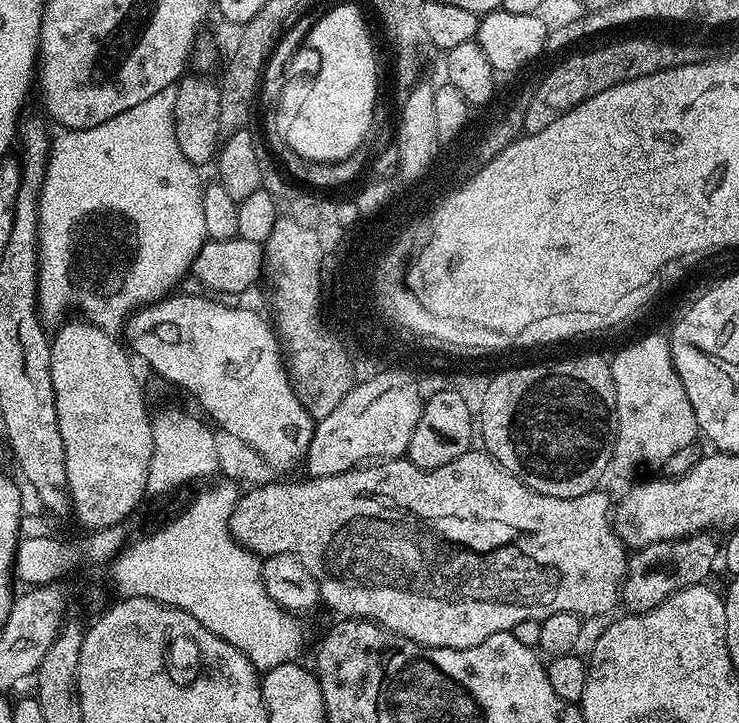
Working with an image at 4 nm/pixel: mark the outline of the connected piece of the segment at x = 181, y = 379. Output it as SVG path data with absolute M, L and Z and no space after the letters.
M170 294L152 304L147 304L139 311L133 312L125 324L124 334L127 334L127 345L131 351L139 356L160 376L168 382L176 382L182 389L188 390L189 394L196 397L203 410L216 422L219 429L224 429L228 434L233 434L242 440L253 450L261 455L263 460L268 463L273 471L288 470L298 465L305 459L308 447L310 446L314 421L312 415L306 410L306 406L298 401L294 394L293 387L290 386L287 365L284 361L282 346L273 325L260 312L252 310L240 310L239 308L226 308L218 304L213 298L206 296L192 296L190 294Z

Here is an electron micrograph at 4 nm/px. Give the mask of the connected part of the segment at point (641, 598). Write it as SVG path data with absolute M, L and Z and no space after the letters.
M711 531L696 532L682 540L667 540L657 544L645 544L639 550L633 551L628 559L628 572L624 575L624 584L620 587L620 598L629 613L648 612L664 600L668 600L675 592L689 588L695 584L705 583L712 572L712 567L718 564L718 540Z

